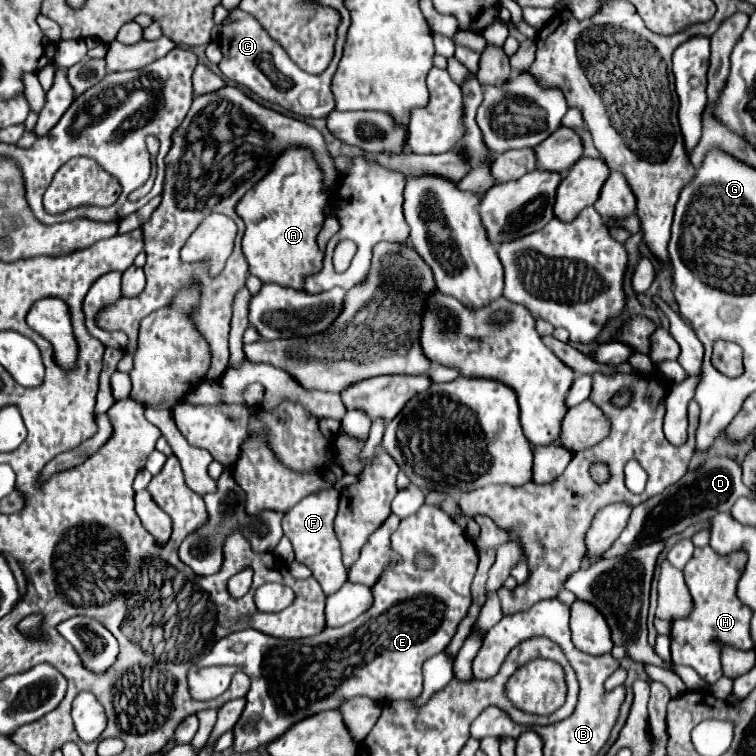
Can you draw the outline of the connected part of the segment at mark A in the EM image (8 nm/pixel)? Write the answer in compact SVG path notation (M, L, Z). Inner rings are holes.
M286 148L272 164L270 172L242 196L236 208L246 224L242 252L250 264L250 274L258 276L262 282L298 290L306 274L314 274L322 268L322 252L318 250L316 238L324 226L324 210L328 204L330 196L324 192L322 168L318 168L310 148Z

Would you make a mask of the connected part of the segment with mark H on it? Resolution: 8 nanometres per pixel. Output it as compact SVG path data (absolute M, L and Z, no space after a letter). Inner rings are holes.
M710 546L696 548L692 560L684 568L686 586L694 598L694 612L686 620L672 622L672 662L694 668L700 678L708 684L714 684L722 676L722 664L720 664L720 652L724 646L734 646L738 650L750 650L754 648L754 642L750 638L750 620L752 610L746 608L736 596L736 586L742 574L742 568L746 564L744 552L732 552L732 556L718 556Z

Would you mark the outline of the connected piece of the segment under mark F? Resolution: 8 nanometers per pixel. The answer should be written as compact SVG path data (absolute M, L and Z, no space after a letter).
M298 502L284 516L284 536L292 542L296 560L306 564L326 594L334 594L346 582L346 568L340 558L340 544L334 532L338 502Z

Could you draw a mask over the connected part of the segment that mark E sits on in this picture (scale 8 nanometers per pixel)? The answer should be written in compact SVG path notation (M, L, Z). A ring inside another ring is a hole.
M424 504L414 516L408 516L400 522L398 530L392 534L392 550L396 550L400 556L402 556L402 562L400 564L390 564L382 576L378 578L378 582L372 586L372 592L374 592L374 604L368 612L364 612L360 618L348 622L346 626L340 626L340 628L324 628L320 634L316 636L310 636L310 638L302 638L302 640L280 640L280 638L274 638L274 636L268 636L268 634L262 634L258 630L252 630L250 628L250 644L252 644L252 652L250 652L250 668L240 668L242 672L246 672L252 680L252 690L246 694L246 708L240 716L240 720L236 722L236 726L232 728L232 734L234 734L234 744L232 748L238 752L238 754L244 754L244 752L252 752L252 750L258 750L262 746L268 746L272 740L278 740L278 736L282 736L288 728L292 728L294 724L298 724L298 720L304 720L306 716L314 716L322 710L332 710L332 708L338 708L344 700L350 700L354 696L368 696L376 702L394 702L394 700L416 700L420 694L422 694L422 664L426 658L446 650L446 646L450 644L452 636L456 634L456 628L460 624L460 620L466 616L468 612L468 606L472 602L470 598L470 584L472 584L472 578L476 574L476 566L478 566L478 552L476 552L476 546L468 540L468 536L464 536L464 532L460 530L458 524L452 522L452 518L442 512L440 508L436 506L430 506L430 504ZM420 554L426 554L430 558L434 558L434 564L432 568L420 568L416 564L416 558Z

